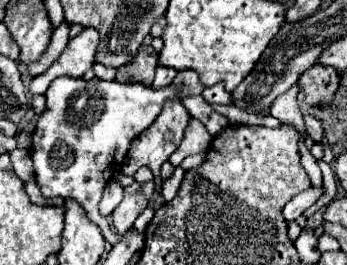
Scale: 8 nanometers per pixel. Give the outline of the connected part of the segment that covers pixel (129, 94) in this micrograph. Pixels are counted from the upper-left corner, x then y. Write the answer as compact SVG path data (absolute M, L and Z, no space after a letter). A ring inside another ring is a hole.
M74 77L52 81L46 93L46 109L32 135L32 159L42 195L46 199L76 199L88 217L102 227L110 245L124 239L108 227L108 221L98 213L98 203L106 183L122 169L130 143L156 121L168 99L180 99L180 85L152 89L140 83L102 81L98 77L90 81Z

